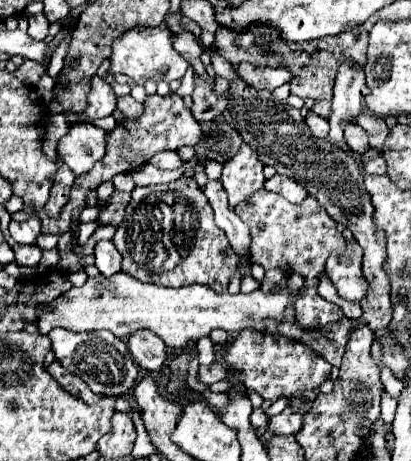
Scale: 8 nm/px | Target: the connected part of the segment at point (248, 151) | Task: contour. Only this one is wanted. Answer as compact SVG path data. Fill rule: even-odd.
M243 144L239 152L229 162L225 162L221 172L221 184L229 196L231 210L263 188L263 164L257 160L257 152L249 144Z

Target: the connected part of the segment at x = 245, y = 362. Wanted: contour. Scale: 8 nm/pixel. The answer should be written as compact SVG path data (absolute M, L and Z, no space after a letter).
M253 330L239 332L239 336L231 342L223 362L235 368L235 382L239 378L245 388L255 390L263 396L263 400L269 402L275 402L281 396L291 396L297 390L315 390L329 378L331 372L331 364L319 358L311 348L303 346L301 342L295 342L287 336L259 334Z

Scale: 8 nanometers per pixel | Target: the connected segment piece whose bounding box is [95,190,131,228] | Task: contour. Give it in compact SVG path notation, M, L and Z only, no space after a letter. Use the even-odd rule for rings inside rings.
M113 192L111 194L111 198L109 198L109 202L103 206L103 210L101 210L101 214L97 216L97 224L99 226L113 226L113 228L117 228L119 224L121 224L121 220L123 220L123 216L125 216L125 208L127 208L127 204L131 202L131 194L127 194L127 192Z

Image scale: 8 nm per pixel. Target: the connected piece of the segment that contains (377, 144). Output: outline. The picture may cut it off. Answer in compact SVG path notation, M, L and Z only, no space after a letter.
M363 112L363 114L359 114L359 118L355 118L355 124L367 132L371 148L383 148L383 142L389 136L389 128L383 118L373 116L369 112Z

